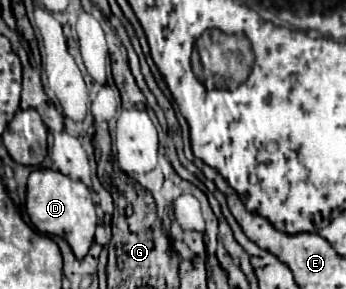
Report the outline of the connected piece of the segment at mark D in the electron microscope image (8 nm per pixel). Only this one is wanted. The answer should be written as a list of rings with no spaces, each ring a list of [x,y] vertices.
[[[37,168],[29,174],[27,182],[27,200],[25,210],[33,222],[33,226],[43,234],[55,234],[69,242],[75,258],[85,258],[93,244],[97,214],[95,204],[91,200],[89,188],[81,180],[71,180],[69,176],[51,170],[51,168]]]

